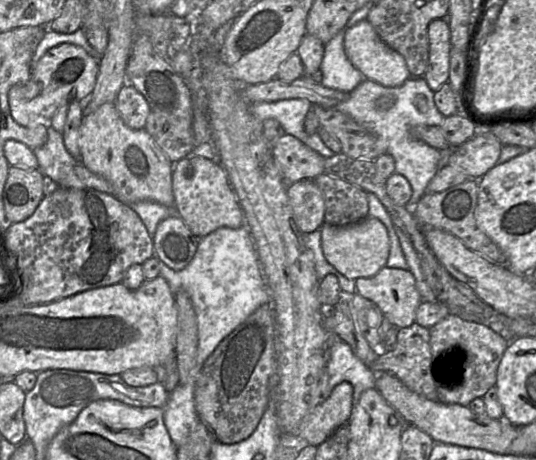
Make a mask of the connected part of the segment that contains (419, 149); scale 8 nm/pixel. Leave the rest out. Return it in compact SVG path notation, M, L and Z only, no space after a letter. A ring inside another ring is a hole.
M410 77L399 86L383 86L370 79L361 81L349 97L336 105L336 110L349 115L368 131L387 141L387 153L395 160L395 172L407 178L412 187L412 196L405 205L415 215L420 198L427 192L427 185L439 170L440 150L414 137L411 128L419 124L441 125L445 116L440 113L434 101L434 93L424 77ZM382 95L393 95L395 104L389 110L378 110L376 100Z

